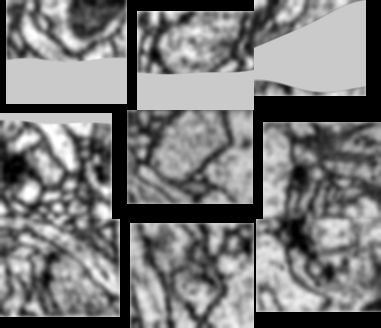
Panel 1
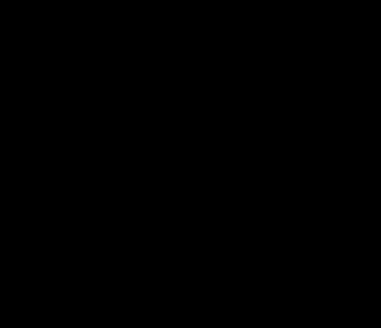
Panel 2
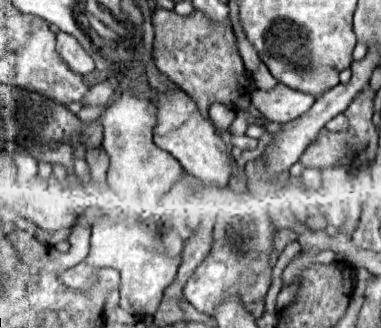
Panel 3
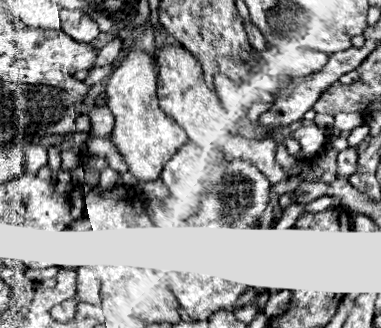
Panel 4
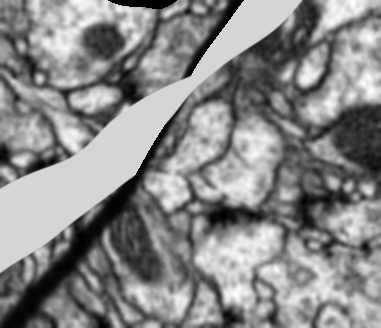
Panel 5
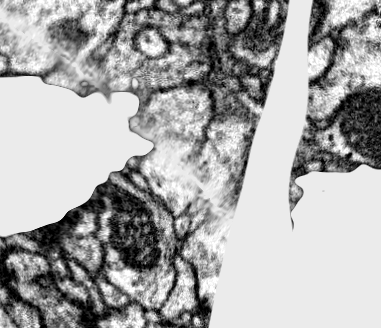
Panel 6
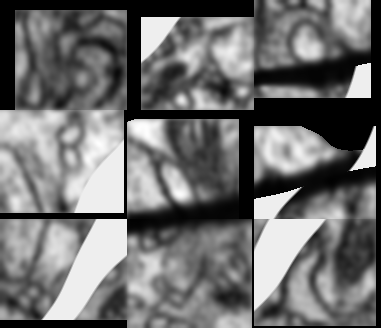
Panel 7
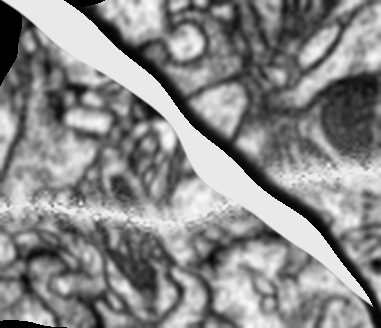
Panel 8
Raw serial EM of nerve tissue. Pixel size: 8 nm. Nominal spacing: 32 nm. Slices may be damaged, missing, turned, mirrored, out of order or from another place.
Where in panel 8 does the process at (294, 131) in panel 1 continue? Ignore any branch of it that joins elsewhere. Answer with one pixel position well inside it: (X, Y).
(279, 77)

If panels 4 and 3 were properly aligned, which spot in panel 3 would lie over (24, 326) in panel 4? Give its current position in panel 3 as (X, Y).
(37, 292)

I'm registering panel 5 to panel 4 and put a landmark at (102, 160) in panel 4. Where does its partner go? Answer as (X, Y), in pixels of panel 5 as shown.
(287, 206)

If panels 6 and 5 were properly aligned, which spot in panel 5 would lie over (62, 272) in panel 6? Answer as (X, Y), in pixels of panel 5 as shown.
(78, 283)

